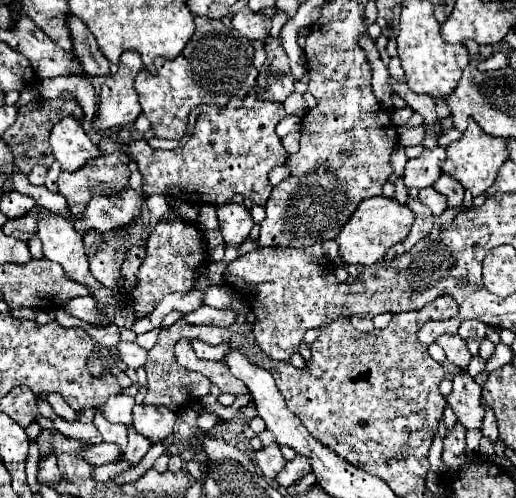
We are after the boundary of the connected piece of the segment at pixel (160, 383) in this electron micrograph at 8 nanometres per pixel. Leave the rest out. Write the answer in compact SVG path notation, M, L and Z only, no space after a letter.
M176 321L174 325L160 329L158 341L148 351L148 359L146 359L146 365L144 365L146 373L148 373L148 393L144 397L144 403L166 407L166 409L170 409L174 413L178 413L184 407L198 405L210 393L210 385L212 383L204 375L180 367L174 361L174 345L182 337L186 337L186 339L200 339L200 341L204 341L208 345L218 345L218 343L228 343L230 335L232 335L230 329L220 329L220 327L212 327L212 325L190 325L186 321Z

